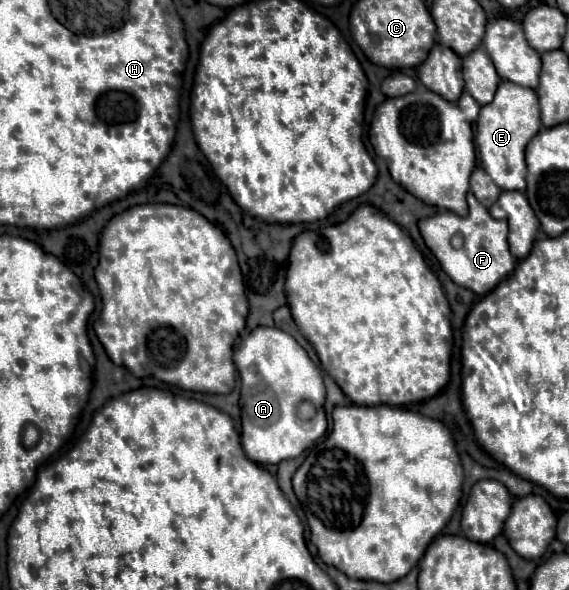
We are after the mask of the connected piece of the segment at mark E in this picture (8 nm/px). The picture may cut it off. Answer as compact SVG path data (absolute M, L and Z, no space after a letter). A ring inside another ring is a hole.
M503 81L493 103L481 107L475 145L483 169L503 191L525 191L525 147L541 129L540 106L535 91Z

